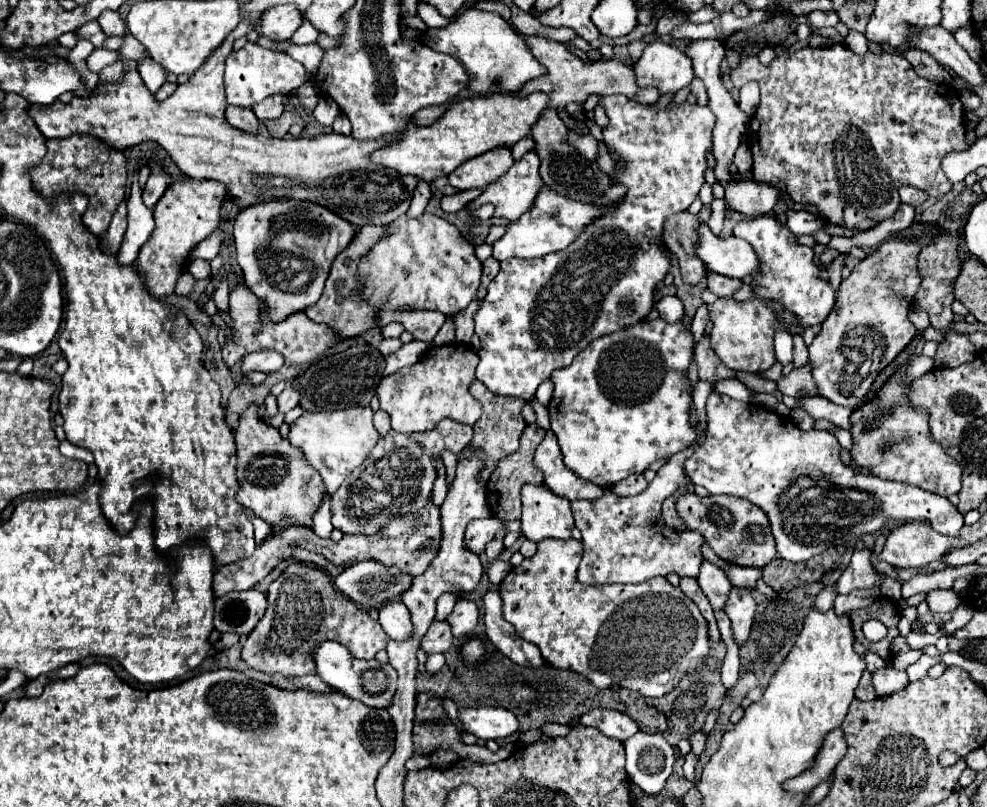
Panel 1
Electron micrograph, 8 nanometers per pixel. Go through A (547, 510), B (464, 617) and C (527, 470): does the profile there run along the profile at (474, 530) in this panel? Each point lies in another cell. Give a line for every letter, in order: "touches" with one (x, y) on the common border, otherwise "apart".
A: touches (521, 525)
B: apart
C: touches (505, 519)

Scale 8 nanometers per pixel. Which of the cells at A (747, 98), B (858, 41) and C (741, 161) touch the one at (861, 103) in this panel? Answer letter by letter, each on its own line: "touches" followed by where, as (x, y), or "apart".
A: touches (758, 94)
B: touches (853, 51)
C: touches (753, 158)

